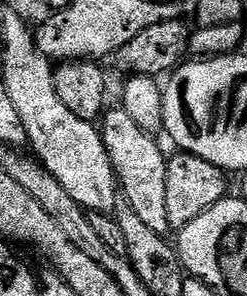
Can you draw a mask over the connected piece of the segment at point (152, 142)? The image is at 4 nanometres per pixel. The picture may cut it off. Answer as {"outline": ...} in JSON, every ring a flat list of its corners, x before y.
{"outline":[[121,109,105,112,100,123,100,134,110,164,114,166,121,194,130,200,132,209,136,209,140,221,144,221,148,229,169,236,172,228,168,219,168,155,158,148,159,140,144,133,144,129,140,129,140,125,136,125,136,121,132,121,132,117,128,117,128,113]]}

